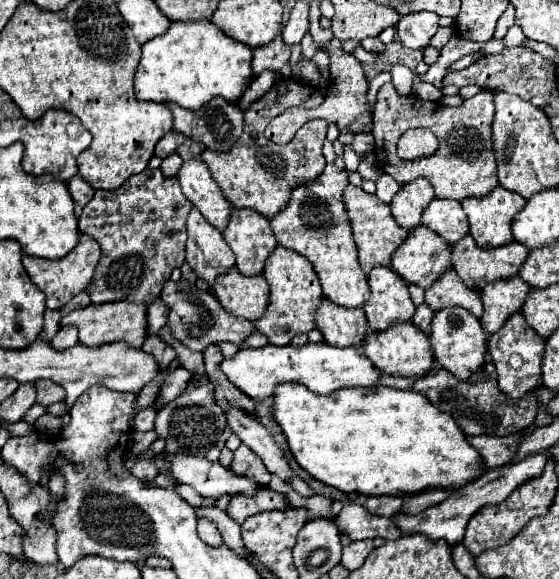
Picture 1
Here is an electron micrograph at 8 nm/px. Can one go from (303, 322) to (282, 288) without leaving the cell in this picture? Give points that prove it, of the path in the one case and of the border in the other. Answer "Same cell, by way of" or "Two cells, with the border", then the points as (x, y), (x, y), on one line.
Same cell, by way of (289, 303)

